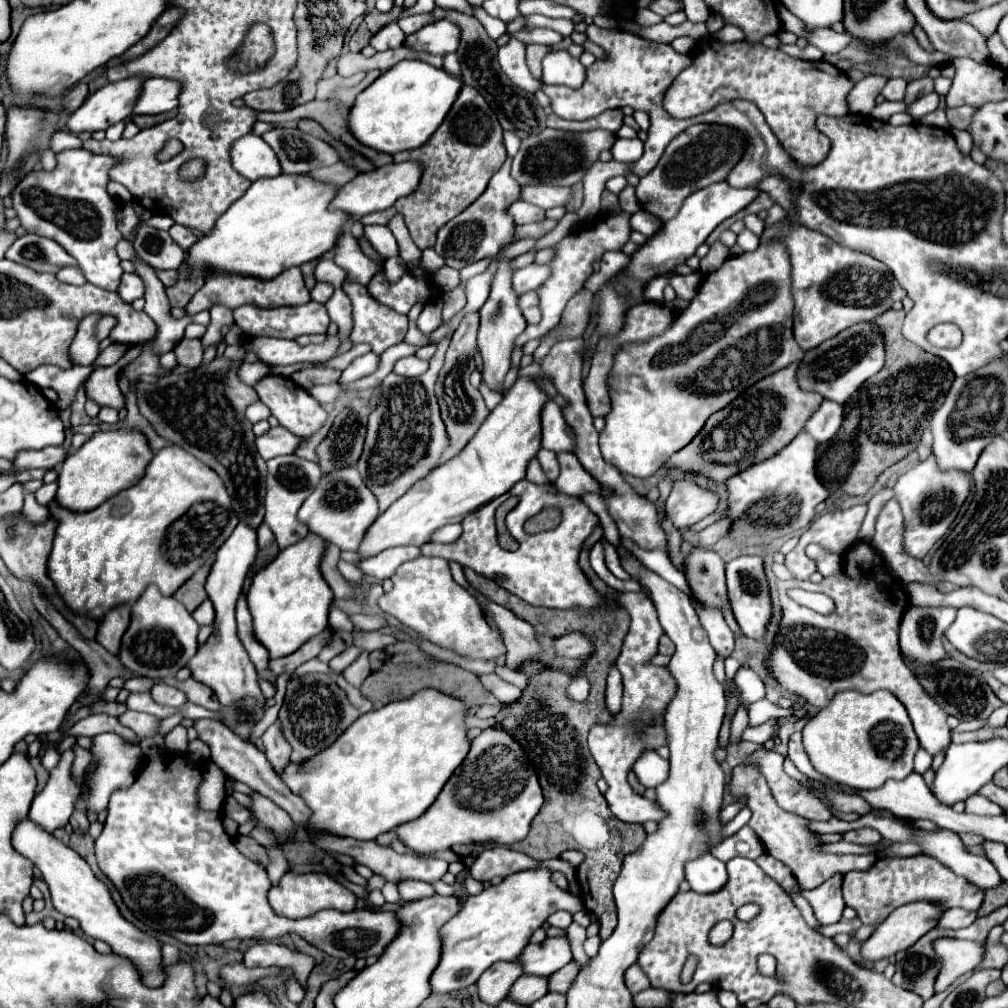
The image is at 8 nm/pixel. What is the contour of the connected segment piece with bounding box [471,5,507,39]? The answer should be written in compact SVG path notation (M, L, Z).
M471 5L471 7L473 7L473 15L483 23L483 27L491 35L491 39L499 39L507 31L507 23L505 21L487 15L483 7L477 7L477 5Z

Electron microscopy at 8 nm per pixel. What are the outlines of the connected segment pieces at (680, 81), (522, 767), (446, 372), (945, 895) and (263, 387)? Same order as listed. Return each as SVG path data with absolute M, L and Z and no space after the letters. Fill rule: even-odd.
M703 37L697 45L697 53L695 49L691 53L693 63L676 77L665 93L665 109L673 117L695 117L731 99L753 101L755 94L757 107L765 115L781 147L797 165L811 167L817 165L817 159L825 159L831 143L817 131L815 119L819 113L833 117L847 113L847 93L853 89L853 81L843 71L827 61L795 59L779 49L767 49L761 43L723 43ZM747 90L753 93L747 93Z
M489 727L473 739L469 755L445 783L435 803L421 817L403 823L395 831L417 853L451 849L455 843L513 845L527 837L529 825L541 805L541 785L525 749L501 727Z
M467 313L461 319L457 331L453 333L451 347L445 355L445 365L443 365L443 369L437 377L437 383L435 383L435 395L439 399L441 419L445 423L445 431L447 431L447 437L449 437L449 445L443 451L437 467L443 465L445 461L453 459L469 443L469 439L477 433L477 429L481 427L481 423L489 415L489 409L485 407L481 393L475 387L471 387L471 383L469 383L469 375L475 369L473 353L477 351L477 329L479 329L479 313Z
M929 855L917 857L885 857L879 859L869 871L849 871L843 877L843 899L847 907L853 907L859 913L859 919L865 925L877 925L885 917L911 901L935 901L945 909L963 907L967 911L977 911L983 903L985 891L969 883L961 875L955 875L941 861L931 859ZM867 881L867 887L863 887Z
M265 375L255 385L255 391L257 391L259 399L269 407L271 415L277 417L279 425L285 427L285 429L289 429L293 435L309 437L317 429L320 429L327 419L328 414L325 409L303 387L299 387L297 383L293 383L289 377Z

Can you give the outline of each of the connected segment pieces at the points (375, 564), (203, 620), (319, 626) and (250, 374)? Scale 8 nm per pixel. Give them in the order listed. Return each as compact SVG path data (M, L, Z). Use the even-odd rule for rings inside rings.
M393 547L393 549L387 549L387 551L375 555L375 557L361 561L359 569L365 575L371 575L371 577L377 577L383 581L383 579L391 577L401 563L417 559L419 555L421 555L419 547Z
M205 599L195 611L193 611L193 619L199 623L199 625L211 625L215 621L215 609L213 609L213 603L209 599Z
M309 533L299 543L279 551L277 559L271 561L265 569L261 569L251 579L251 585L247 589L247 605L253 615L253 633L255 633L257 641L261 641L269 649L271 659L285 657L285 655L297 651L305 641L319 635L329 625L327 619L329 619L329 607L333 603L333 591L321 575L321 559L325 555L325 549L327 549L327 541L315 533Z
M243 363L239 369L239 377L247 385L255 385L265 373L267 373L267 365L263 363Z

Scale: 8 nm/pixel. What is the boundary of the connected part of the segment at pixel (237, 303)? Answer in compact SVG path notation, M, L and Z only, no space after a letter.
M299 267L285 269L275 279L253 279L249 275L205 275L205 285L193 295L193 299L185 307L185 313L195 315L203 309L211 309L213 305L227 305L235 309L249 303L259 307L281 307L281 305L303 305L307 301L311 301L311 297L303 283Z

